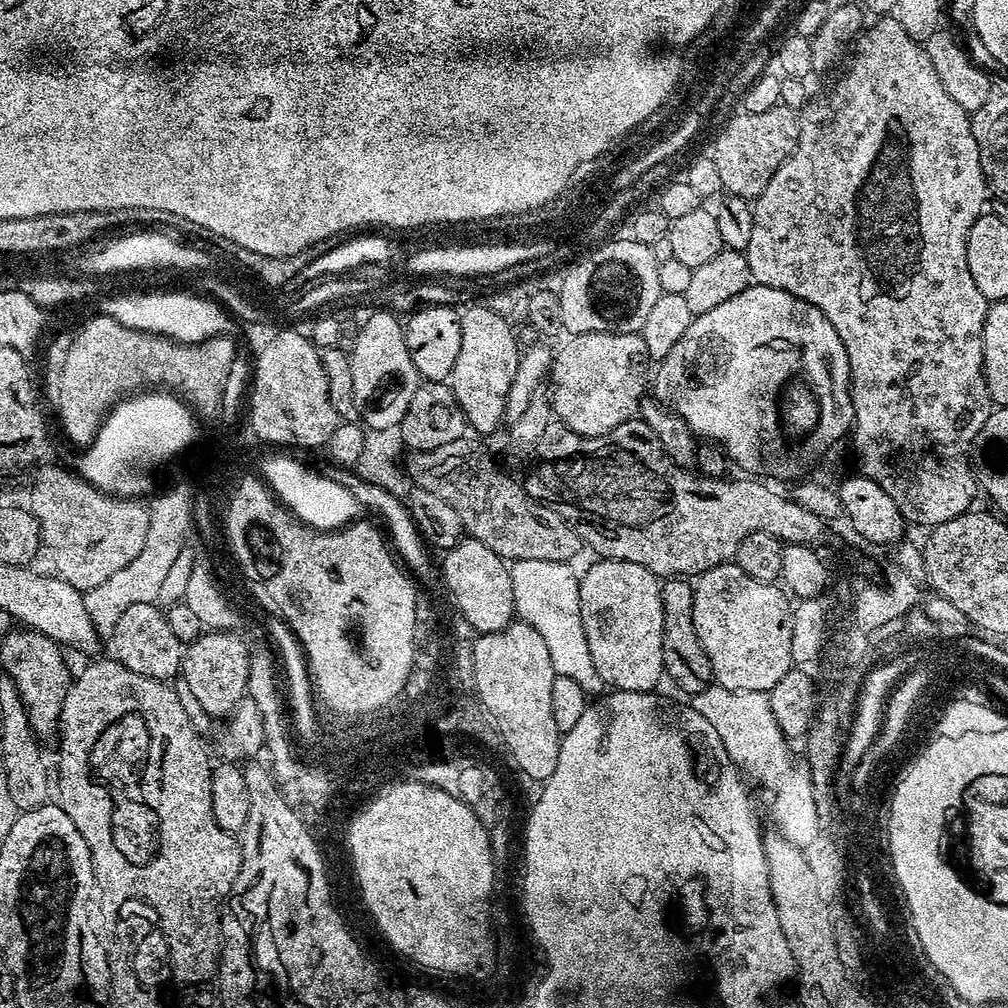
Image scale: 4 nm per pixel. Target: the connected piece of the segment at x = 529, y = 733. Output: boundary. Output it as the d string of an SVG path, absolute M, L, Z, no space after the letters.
M513 622L501 632L486 632L476 637L480 641L480 644L476 644L476 658L480 672L481 702L493 719L500 716L501 726L508 731L508 745L518 758L518 763L524 764L526 770L533 772L541 782L550 779L554 766L558 766L562 733L558 726L554 726L554 710L550 710L550 686L557 675L552 669L546 642L542 642L542 634L538 634L538 630L529 624Z

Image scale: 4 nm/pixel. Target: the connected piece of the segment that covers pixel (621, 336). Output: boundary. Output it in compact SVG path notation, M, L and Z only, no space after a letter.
M587 332L581 336L573 335L560 349L555 349L550 367L551 378L552 411L559 423L574 430L574 434L579 436L610 434L614 426L622 426L622 422L633 419L641 411L645 399L644 388L646 392L650 380L646 342L639 332Z

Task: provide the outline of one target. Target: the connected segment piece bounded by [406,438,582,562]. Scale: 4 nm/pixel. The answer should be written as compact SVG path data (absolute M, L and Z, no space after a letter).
M471 438L455 440L446 446L438 446L438 450L415 453L411 458L412 465L408 464L406 468L411 483L417 488L430 490L430 494L438 494L438 498L446 498L446 502L458 510L465 533L490 546L490 550L505 562L568 562L582 548L581 538L568 525L568 520L529 496L523 483L507 476L492 461L491 454L480 448L478 441Z

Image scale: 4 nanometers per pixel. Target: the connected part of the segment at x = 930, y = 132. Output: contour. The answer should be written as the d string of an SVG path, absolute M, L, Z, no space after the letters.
M880 18L877 20L880 20L877 24L870 25L871 23L869 23L857 35L851 45L850 55L847 57L847 60L849 59L848 69L845 70L844 77L825 96L813 95L809 99L808 105L800 109L796 149L786 158L786 162L782 162L782 166L778 166L774 178L770 178L770 182L766 182L766 190L762 190L762 194L756 197L751 205L752 229L750 230L750 246L746 250L746 255L750 266L750 274L755 283L762 286L774 286L778 290L786 290L790 294L810 302L810 306L818 306L818 310L822 310L822 314L826 314L826 318L830 318L830 326L834 326L834 330L838 330L838 338L842 338L842 346L846 346L846 358L850 366L850 404L852 400L852 412L856 415L856 433L853 434L852 438L850 436L850 448L854 454L856 451L856 460L860 463L859 475L878 482L878 486L882 486L882 490L886 490L886 494L890 494L890 498L894 498L894 506L898 506L898 510L904 515L905 521L909 525L928 524L927 526L935 526L942 522L950 522L950 518L958 518L962 513L973 507L972 499L975 498L976 492L978 493L978 476L973 465L972 468L968 465L968 451L973 451L976 436L982 430L986 418L992 413L994 407L992 395L989 394L984 381L984 355L982 354L982 330L984 329L990 302L982 294L982 290L978 290L978 286L974 286L974 278L970 278L970 266L966 262L966 242L970 234L970 226L974 226L976 219L985 211L984 203L990 200L990 193L988 184L982 174L978 142L974 142L970 113L962 110L962 106L958 106L958 102L954 102L954 98L950 98L950 94L946 94L946 89L938 79L938 74L935 72L933 64L930 63L930 58L926 54L923 43L910 38L910 34L906 34L906 30L902 30L902 26L898 26L895 18Z

